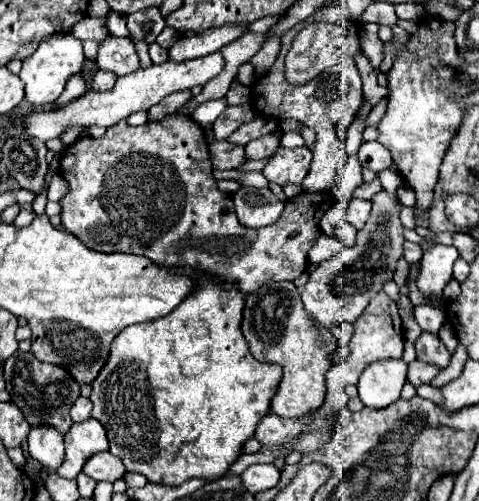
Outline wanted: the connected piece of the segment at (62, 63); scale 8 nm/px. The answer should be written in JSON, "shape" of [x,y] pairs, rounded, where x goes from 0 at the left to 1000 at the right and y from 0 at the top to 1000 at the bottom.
{"shape":[[[117,66],[117,70],[104,70],[96,78],[88,78],[79,98],[46,122],[42,158],[54,170],[58,206],[67,206],[67,210],[104,210],[104,206],[113,206],[117,194],[125,194],[125,186],[134,182],[134,170],[138,170],[142,154],[171,142],[167,138],[171,122],[175,122],[171,82],[154,78],[150,70]]]}

